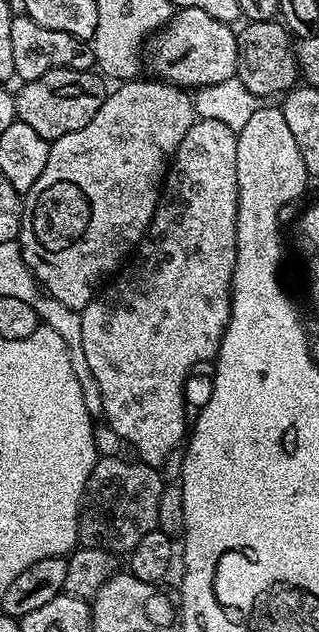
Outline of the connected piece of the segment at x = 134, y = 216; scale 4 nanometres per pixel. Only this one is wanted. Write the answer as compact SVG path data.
M155 78L144 79L129 80L113 87L116 89L113 92L111 89L105 95L98 114L94 114L94 118L90 118L90 122L86 122L86 126L82 126L82 130L74 130L74 134L66 134L62 138L51 141L46 158L46 170L42 170L38 182L34 182L32 189L23 197L24 213L22 214L18 237L22 258L39 282L40 287L54 298L58 298L58 302L62 302L62 306L83 310L96 297L101 285L129 259L130 253L144 239L152 221L156 204L160 201L160 189L164 183L164 177L168 174L172 158L175 156L178 146L182 146L182 138L186 138L186 130L190 130L190 126L195 124L198 119L193 97L185 89L178 88L174 84L165 84L163 80Z

